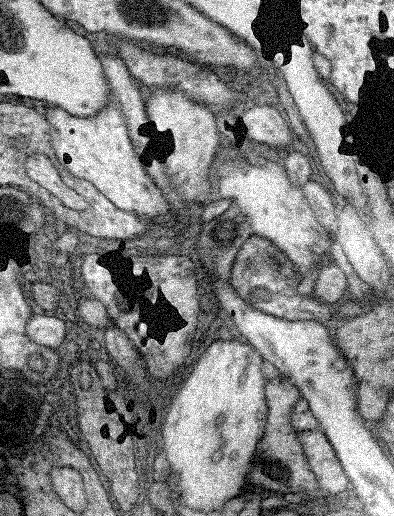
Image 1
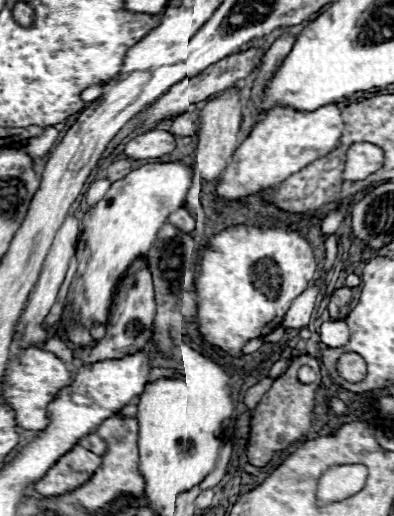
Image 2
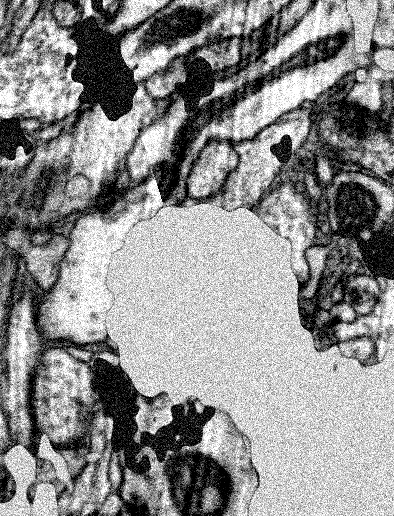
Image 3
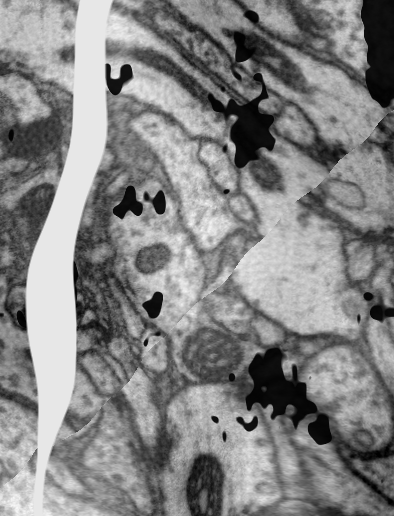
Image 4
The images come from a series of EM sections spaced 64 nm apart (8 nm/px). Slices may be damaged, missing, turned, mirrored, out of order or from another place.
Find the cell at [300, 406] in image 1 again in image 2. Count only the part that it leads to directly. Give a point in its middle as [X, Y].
[96, 444]

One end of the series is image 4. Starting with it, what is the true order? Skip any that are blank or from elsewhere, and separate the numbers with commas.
4, 3, 2, 1

